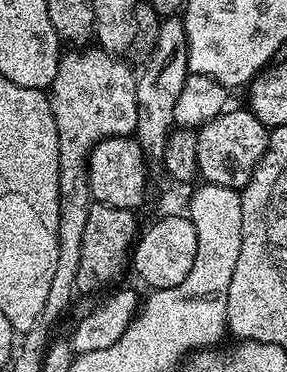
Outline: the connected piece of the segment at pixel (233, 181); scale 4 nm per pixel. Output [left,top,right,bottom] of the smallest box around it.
[197,107,269,190]

